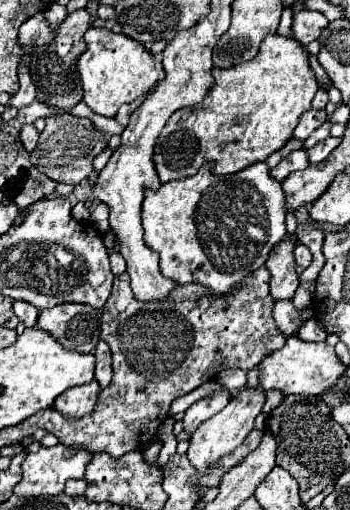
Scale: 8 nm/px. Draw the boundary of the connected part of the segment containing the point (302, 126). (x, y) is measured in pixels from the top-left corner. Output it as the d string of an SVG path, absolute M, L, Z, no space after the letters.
M315 108L307 110L307 112L301 116L299 126L293 130L293 138L297 138L297 140L307 140L325 120L327 120L325 110L315 110Z

